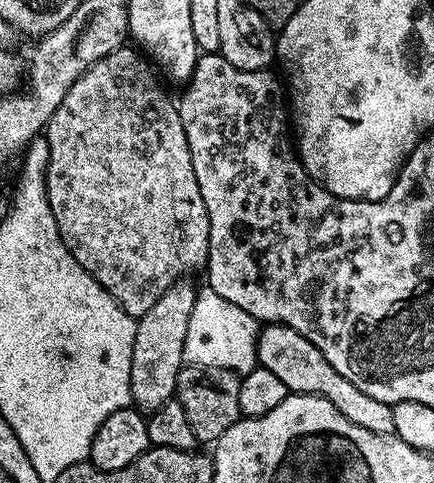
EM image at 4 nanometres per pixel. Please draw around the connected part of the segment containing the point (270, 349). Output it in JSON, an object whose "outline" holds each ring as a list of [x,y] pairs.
{"outline":[[[282,324],[264,325],[257,337],[257,359],[263,368],[278,375],[279,380],[289,388],[290,393],[325,397],[345,418],[350,419],[357,426],[381,435],[394,433],[392,405],[378,402],[375,398],[368,397],[357,386],[352,386],[347,378],[343,378],[327,362],[327,358],[320,354],[318,348],[312,346],[311,342],[303,338],[298,331]]]}

